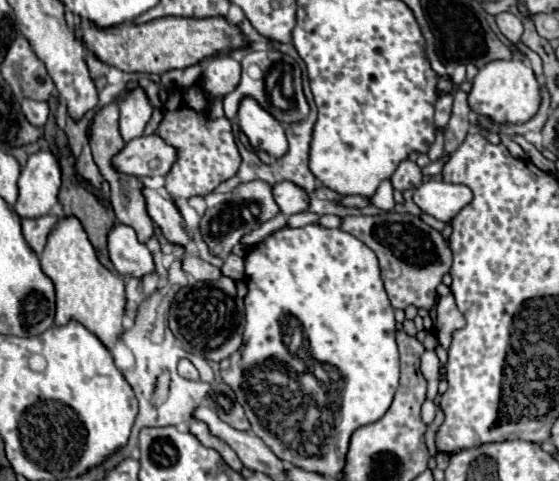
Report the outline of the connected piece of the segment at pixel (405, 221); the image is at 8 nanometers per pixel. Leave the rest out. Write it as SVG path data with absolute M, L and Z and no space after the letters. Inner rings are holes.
M382 212L376 216L346 216L342 230L362 240L380 260L386 294L394 308L416 306L430 310L436 302L436 286L452 266L452 250L442 232L424 224L420 216Z

